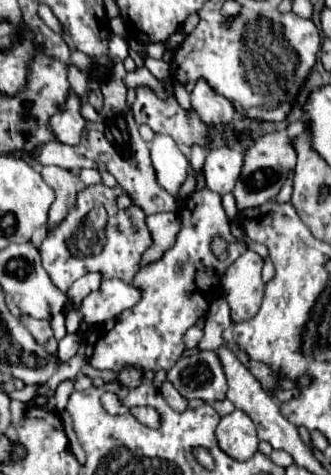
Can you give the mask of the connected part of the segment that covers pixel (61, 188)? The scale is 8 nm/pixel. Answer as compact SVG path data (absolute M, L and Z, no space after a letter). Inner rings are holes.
M42 166L40 176L44 178L44 182L50 188L54 188L54 194L56 194L56 200L50 206L48 222L46 222L46 230L54 230L56 226L60 226L60 222L66 218L68 210L74 206L76 194L82 184L74 172L62 170L58 166Z

